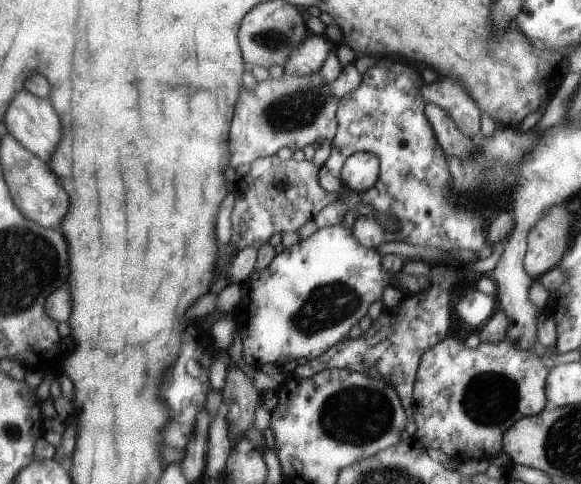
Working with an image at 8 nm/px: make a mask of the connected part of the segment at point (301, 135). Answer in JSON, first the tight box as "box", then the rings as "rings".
{"box":[229,63,364,170],"rings":[[[353,63],[344,67],[341,75],[330,84],[326,84],[319,73],[308,76],[284,74],[279,80],[270,76],[252,91],[241,87],[241,99],[235,105],[229,135],[230,167],[237,170],[240,165],[249,165],[257,158],[275,155],[282,147],[289,147],[295,152],[317,139],[332,142],[339,129],[336,111],[341,98],[352,94],[363,82],[364,76]]]}

